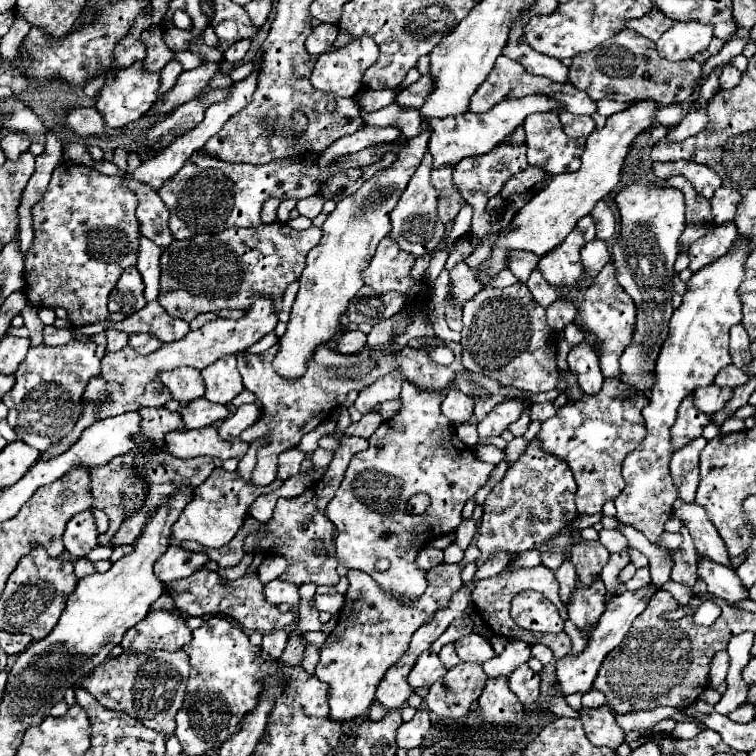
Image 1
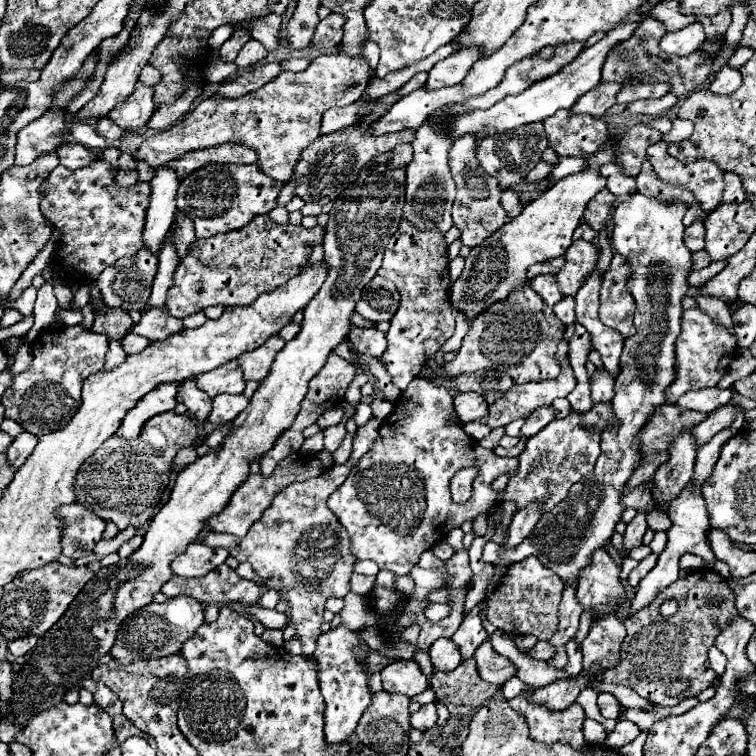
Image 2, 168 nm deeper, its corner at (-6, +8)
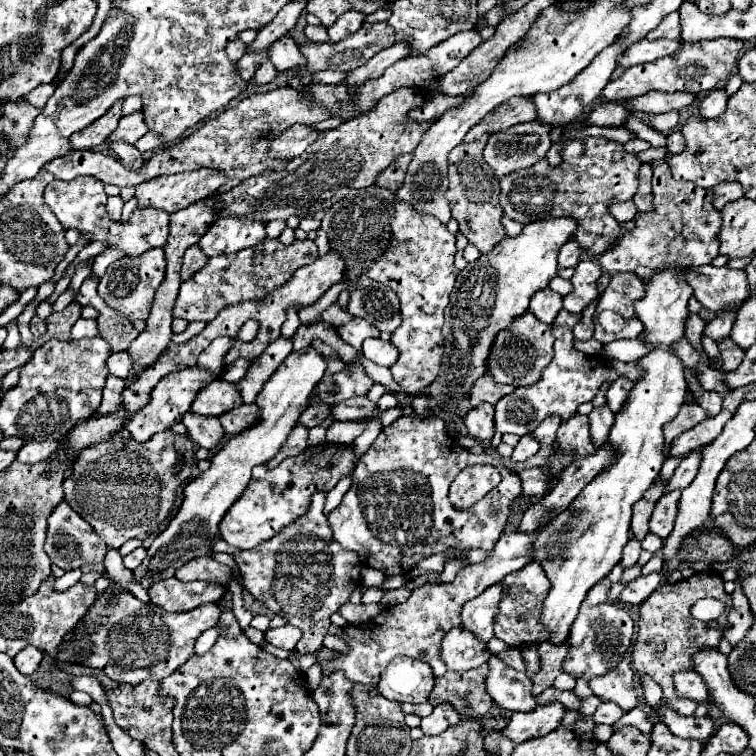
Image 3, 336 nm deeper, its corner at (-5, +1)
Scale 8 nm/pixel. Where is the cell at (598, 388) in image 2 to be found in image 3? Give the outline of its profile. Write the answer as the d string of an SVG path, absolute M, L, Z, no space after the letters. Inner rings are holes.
M607 406L595 408L589 414L589 426L591 426L591 442L595 448L603 446L607 442L607 434L611 432L611 426L615 422L615 416Z

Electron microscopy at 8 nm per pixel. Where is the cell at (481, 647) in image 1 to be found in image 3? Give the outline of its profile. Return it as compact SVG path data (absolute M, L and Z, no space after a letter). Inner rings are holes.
M495 656L487 664L489 664L487 690L503 710L533 712L539 706L535 702L535 696L531 694L533 682L525 672L509 668Z

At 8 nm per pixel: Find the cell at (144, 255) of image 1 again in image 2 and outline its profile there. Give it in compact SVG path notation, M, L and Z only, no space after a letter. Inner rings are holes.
M168 165L152 167L152 171L154 171L154 177L150 181L152 193L150 193L150 205L146 209L142 241L152 255L158 255L168 237L172 219L176 215L176 191L180 179L176 169Z

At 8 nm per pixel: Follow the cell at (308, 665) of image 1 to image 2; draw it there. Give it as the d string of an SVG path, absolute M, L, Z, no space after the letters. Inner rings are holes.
M374 417L364 427L358 427L352 443L352 455L344 465L332 465L316 479L292 483L282 489L244 537L214 531L204 537L206 545L228 549L228 553L232 557L238 557L240 563L250 563L256 575L264 579L266 587L284 593L284 601L290 607L290 615L296 625L296 635L302 641L304 655L314 653L316 639L322 633L320 627L324 623L324 601L328 597L344 597L350 591L350 575L356 561L348 551L348 533L338 523L336 515L328 509L326 499L346 481L350 469L372 447L378 437L378 429L380 421Z

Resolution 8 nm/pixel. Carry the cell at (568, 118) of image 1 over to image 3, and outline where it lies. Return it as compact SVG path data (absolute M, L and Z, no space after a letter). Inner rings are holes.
M715 38L715 40L703 40L703 42L683 42L681 48L667 58L659 58L649 64L639 64L633 66L631 70L625 70L617 80L611 80L601 98L605 102L617 102L617 100L629 100L643 96L651 90L661 90L661 92L709 92L717 88L719 82L727 80L737 64L737 58L743 50L743 40L735 38Z

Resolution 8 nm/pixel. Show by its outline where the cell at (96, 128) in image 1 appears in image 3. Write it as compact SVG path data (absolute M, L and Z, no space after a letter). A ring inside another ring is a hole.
M109 144L109 146L113 148L115 156L119 156L119 162L123 162L125 168L129 168L129 170L141 170L143 168L145 160L135 146L131 146L131 144Z

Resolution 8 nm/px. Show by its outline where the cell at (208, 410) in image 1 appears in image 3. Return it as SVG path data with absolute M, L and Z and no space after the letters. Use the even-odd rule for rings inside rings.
M241 404L239 408L223 414L221 426L225 428L227 436L237 436L243 430L255 426L259 420L261 420L261 414L259 414L257 404Z

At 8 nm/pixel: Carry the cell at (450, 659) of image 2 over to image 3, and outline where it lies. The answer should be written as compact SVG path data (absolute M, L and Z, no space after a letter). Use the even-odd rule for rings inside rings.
M463 626L453 628L441 642L441 658L449 670L465 672L485 664L493 654L487 650L485 642L479 642L473 632Z

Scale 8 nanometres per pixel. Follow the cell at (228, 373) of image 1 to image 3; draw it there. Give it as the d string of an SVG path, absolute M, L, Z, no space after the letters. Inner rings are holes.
M219 380L219 382L211 382L211 386L207 386L207 390L199 392L199 398L195 398L191 412L201 414L201 416L219 418L227 410L237 408L241 402L243 400L241 400L237 386L229 384L225 380Z

